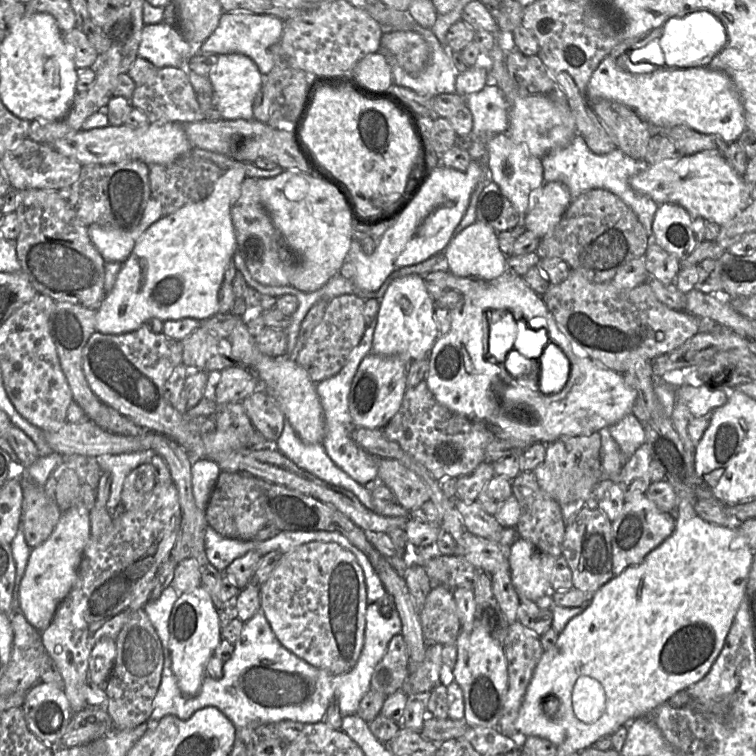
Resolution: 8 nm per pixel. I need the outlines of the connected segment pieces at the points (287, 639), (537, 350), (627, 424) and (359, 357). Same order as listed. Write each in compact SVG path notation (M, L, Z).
M335 542L300 545L283 554L259 593L260 609L286 649L335 675L355 666L364 646L368 601L363 569L351 551Z
M520 319L518 330L516 327L514 347L525 353L528 357L538 361L544 352L546 346L551 342L548 332L542 324L536 325L535 321L539 319L526 320Z
M634 414L624 417L609 431L626 458L631 457L646 438L644 424Z
M372 315L367 316L367 327L363 337L359 345L351 352L348 362L342 370L335 376L316 384L326 422L326 432L324 440L321 443L335 464L361 484L367 484L378 478L378 457L361 448L352 438L355 423L349 409L349 393L353 378L361 361L373 351L374 325L371 325L371 319Z

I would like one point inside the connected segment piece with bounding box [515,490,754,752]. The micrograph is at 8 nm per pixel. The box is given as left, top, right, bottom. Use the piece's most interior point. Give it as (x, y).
(657, 628)

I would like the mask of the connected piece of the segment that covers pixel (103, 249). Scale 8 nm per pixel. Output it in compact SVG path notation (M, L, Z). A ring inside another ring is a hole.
M151 195L152 203L150 213L142 218L135 229L131 231L118 231L109 229L98 224L88 227L91 241L107 261L124 262L134 249L136 241L144 231L163 215L163 209L156 209L156 199Z

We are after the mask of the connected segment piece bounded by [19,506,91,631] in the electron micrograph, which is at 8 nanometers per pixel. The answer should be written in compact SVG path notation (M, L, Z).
M74 506L61 514L49 537L31 549L19 586L19 603L25 618L37 630L43 631L50 625L59 604L75 584L82 554L90 538L90 531L90 511Z

